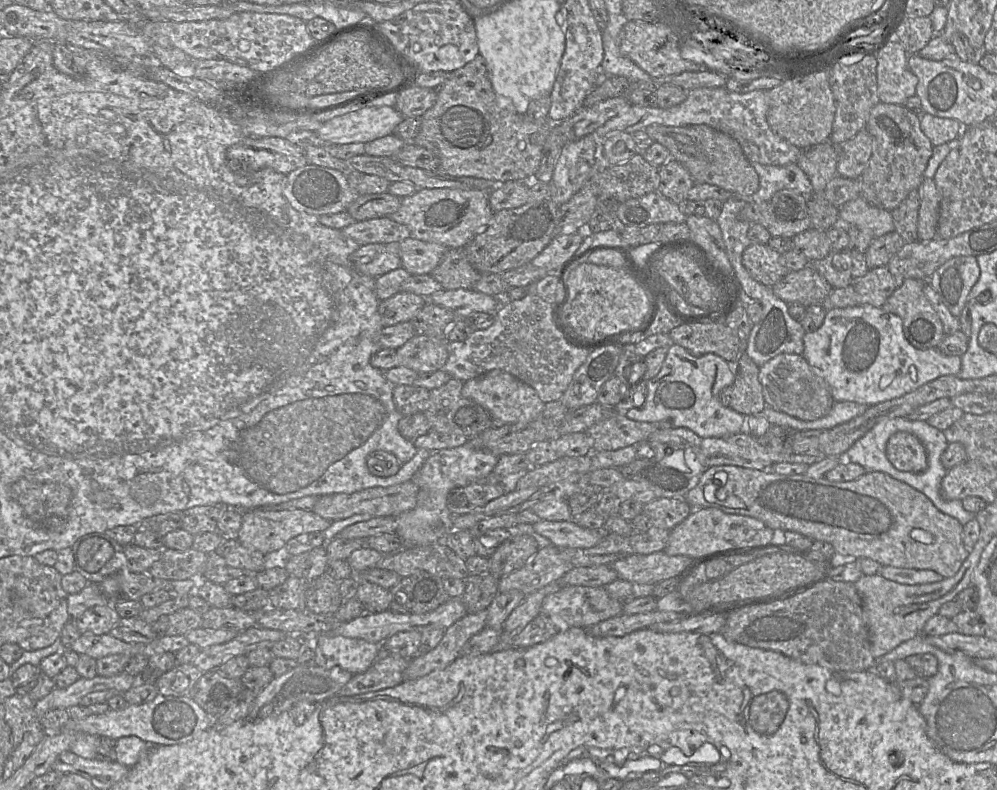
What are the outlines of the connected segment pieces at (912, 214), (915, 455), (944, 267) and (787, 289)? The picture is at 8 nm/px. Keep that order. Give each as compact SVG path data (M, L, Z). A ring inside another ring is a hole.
M914 190L891 211L895 231L902 237L905 243L918 241L917 222L920 206L919 191Z
M898 431L890 436L886 456L899 471L920 473L927 469L927 452L921 441L909 432Z
M956 256L938 267L928 283L939 294L950 313L959 318L979 276L980 269L975 256Z
M810 265L789 272L771 288L786 303L799 303L805 307L822 304L833 290L828 281Z

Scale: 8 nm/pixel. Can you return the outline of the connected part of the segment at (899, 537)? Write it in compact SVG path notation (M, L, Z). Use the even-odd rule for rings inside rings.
M731 465L712 466L706 468L700 477L698 484L686 494L684 499L692 507L692 511L693 509L716 508L726 513L749 516L758 519L773 530L793 531L800 533L812 540L828 542L834 547L836 554L840 558L870 558L882 564L883 566L933 570L944 578L951 578L959 571L961 565L969 556L971 550L966 548L963 544L963 525L958 520L939 511L931 502L931 500L922 492L916 490L904 482L892 478L883 472L866 472L866 474L853 481L832 482L825 478L813 479L803 474L781 475L771 470L755 470ZM719 472L726 472L728 475L728 480L724 486L718 486L714 482L714 476Z

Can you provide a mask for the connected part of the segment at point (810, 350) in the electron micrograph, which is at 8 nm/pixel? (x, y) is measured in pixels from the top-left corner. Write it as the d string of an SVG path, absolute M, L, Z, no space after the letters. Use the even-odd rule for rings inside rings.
M855 305L826 312L822 326L804 335L803 354L809 365L826 381L835 402L850 401L868 407L901 397L920 386L946 375L958 375L960 356L944 355L938 347L915 348L905 337L902 320L882 307Z

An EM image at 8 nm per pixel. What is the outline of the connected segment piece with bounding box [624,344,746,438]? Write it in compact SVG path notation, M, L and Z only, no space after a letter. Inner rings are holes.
M678 344L668 348L660 372L647 381L643 406L624 411L627 418L642 422L670 422L673 428L688 428L701 437L727 437L745 432L746 416L722 405L720 393L735 379L735 364L707 353L695 356Z

